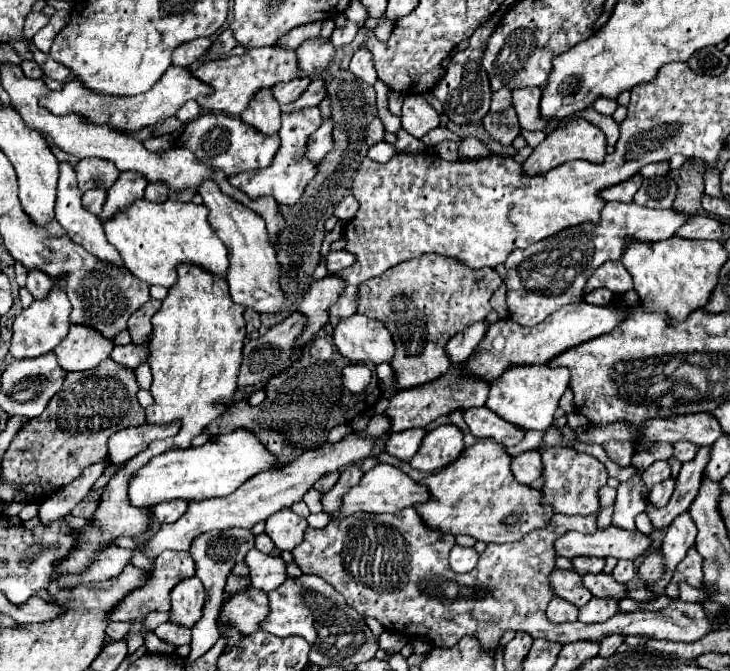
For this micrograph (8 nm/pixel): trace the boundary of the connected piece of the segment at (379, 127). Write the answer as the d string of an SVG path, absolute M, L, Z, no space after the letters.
M375 117L375 119L373 119L373 123L371 123L371 125L369 125L369 129L367 129L367 137L365 137L367 147L371 147L371 145L379 143L379 141L383 139L383 133L385 133L383 123L381 123L381 119L379 119L379 117Z

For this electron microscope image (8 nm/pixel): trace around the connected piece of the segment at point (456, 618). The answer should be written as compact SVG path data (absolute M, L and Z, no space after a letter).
M407 507L407 509L403 509L403 511L399 511L399 513L393 513L393 515L351 515L351 519L335 519L335 523L329 523L329 525L323 527L323 529L311 529L311 527L309 527L309 529L305 531L303 543L293 551L293 559L295 559L295 563L299 565L299 569L301 569L303 573L307 573L307 575L317 575L317 577L325 579L331 587L335 587L335 589L345 597L345 601L347 601L357 613L375 617L387 631L395 631L395 633L399 631L399 633L403 633L403 635L407 635L407 637L429 637L433 646L438 648L449 648L451 645L455 645L463 635L475 635L475 637L481 641L481 645L483 645L485 649L495 649L497 643L499 643L499 637L501 637L507 629L531 633L533 639L539 639L539 637L541 637L541 639L549 639L549 641L559 641L559 643L573 643L573 641L587 641L587 639L591 639L591 641L603 641L603 639L609 637L609 635L623 635L623 633L625 633L625 635L645 635L645 637L653 637L653 639L669 639L669 641L693 643L693 641L701 639L703 635L707 635L707 633L711 631L711 619L705 615L703 607L697 605L697 603L685 603L685 601L681 601L681 599L673 599L663 611L617 613L617 615L613 615L611 619L607 619L607 621L603 621L603 623L595 623L595 625L587 625L587 623L579 623L579 621L577 621L577 623L561 623L561 625L555 625L555 623L551 623L551 621L545 617L545 607L547 607L547 603L553 599L553 587L551 587L549 575L557 569L557 567L555 567L555 557L557 557L557 553L555 553L555 547L553 547L553 545L555 545L555 539L559 539L561 535L565 535L565 533L571 531L571 529L577 529L577 531L579 531L579 527L583 527L583 533L597 531L595 519L597 519L597 515L589 515L589 517L579 517L579 515L575 515L575 517L571 517L571 515L553 515L551 521L549 521L549 525L547 525L545 529L539 529L539 531L529 533L529 535L525 535L521 541L507 543L507 545L495 545L495 543L487 545L487 549L483 551L483 557L479 559L477 567L475 567L473 571L469 571L469 573L463 573L463 575L459 575L459 573L455 573L455 571L449 571L449 563L447 563L447 541L451 541L451 535L443 535L443 533L439 533L439 531L431 531L429 527L425 527L423 521L419 519L419 513L417 513L413 507Z

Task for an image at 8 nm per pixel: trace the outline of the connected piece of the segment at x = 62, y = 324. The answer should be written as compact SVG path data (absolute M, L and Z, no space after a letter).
M55 281L51 293L43 301L33 301L29 309L23 309L23 313L15 319L13 323L13 339L11 339L11 355L17 359L27 359L27 357L39 357L49 351L53 351L61 339L65 339L69 331L69 313L71 313L71 303L67 295L63 293L61 281Z

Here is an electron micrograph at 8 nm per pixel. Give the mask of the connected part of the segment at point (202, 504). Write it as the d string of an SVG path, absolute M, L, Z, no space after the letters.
M351 433L335 445L323 445L321 449L305 451L295 461L291 461L287 465L281 465L277 469L261 471L259 475L253 475L251 479L247 479L243 483L243 487L239 487L239 491L233 491L231 495L225 495L223 499L205 499L205 501L199 501L199 503L189 503L185 515L177 523L161 525L161 529L147 541L147 545L141 551L147 557L155 559L165 549L189 551L195 537L199 537L201 533L213 531L213 529L231 529L231 527L251 529L255 523L265 521L273 513L301 501L305 491L325 473L343 471L351 465L359 465L365 457L369 457L373 443L375 443L375 439L363 439L363 437L357 437L357 435Z

